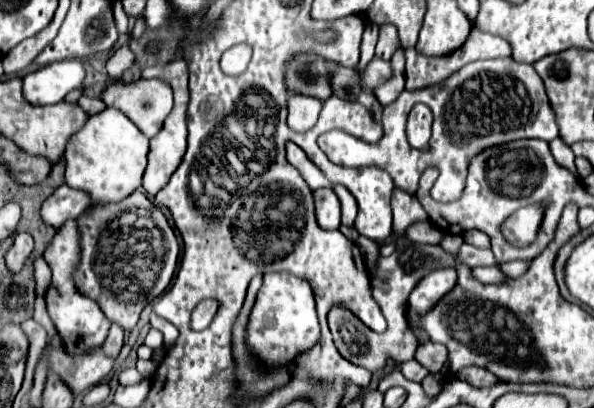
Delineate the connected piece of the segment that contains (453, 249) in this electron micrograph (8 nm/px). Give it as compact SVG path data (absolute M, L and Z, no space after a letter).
M444 235L444 239L442 239L442 247L446 249L446 251L450 251L450 255L456 255L458 253L458 247L462 245L464 241L462 241L462 237L460 235Z

